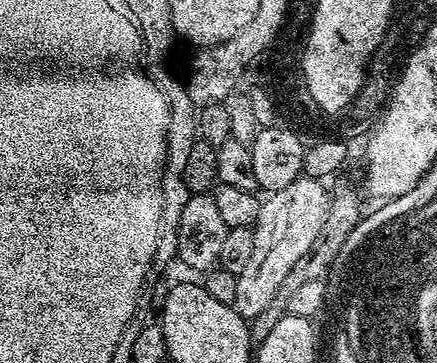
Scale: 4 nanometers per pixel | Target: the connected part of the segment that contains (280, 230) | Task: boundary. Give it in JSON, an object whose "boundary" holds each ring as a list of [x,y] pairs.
{"boundary":[[[304,174],[299,179],[289,182],[289,186],[285,186],[285,190],[270,193],[266,197],[267,200],[264,199],[260,203],[259,217],[254,225],[257,234],[253,238],[253,254],[249,257],[245,270],[237,273],[237,298],[233,307],[244,320],[251,322],[255,316],[276,303],[275,295],[282,289],[284,290],[289,270],[293,269],[293,266],[301,258],[305,258],[305,254],[309,252],[313,242],[317,241],[317,236],[321,233],[331,204],[331,196],[328,189],[323,189],[323,184],[322,179]]]}

